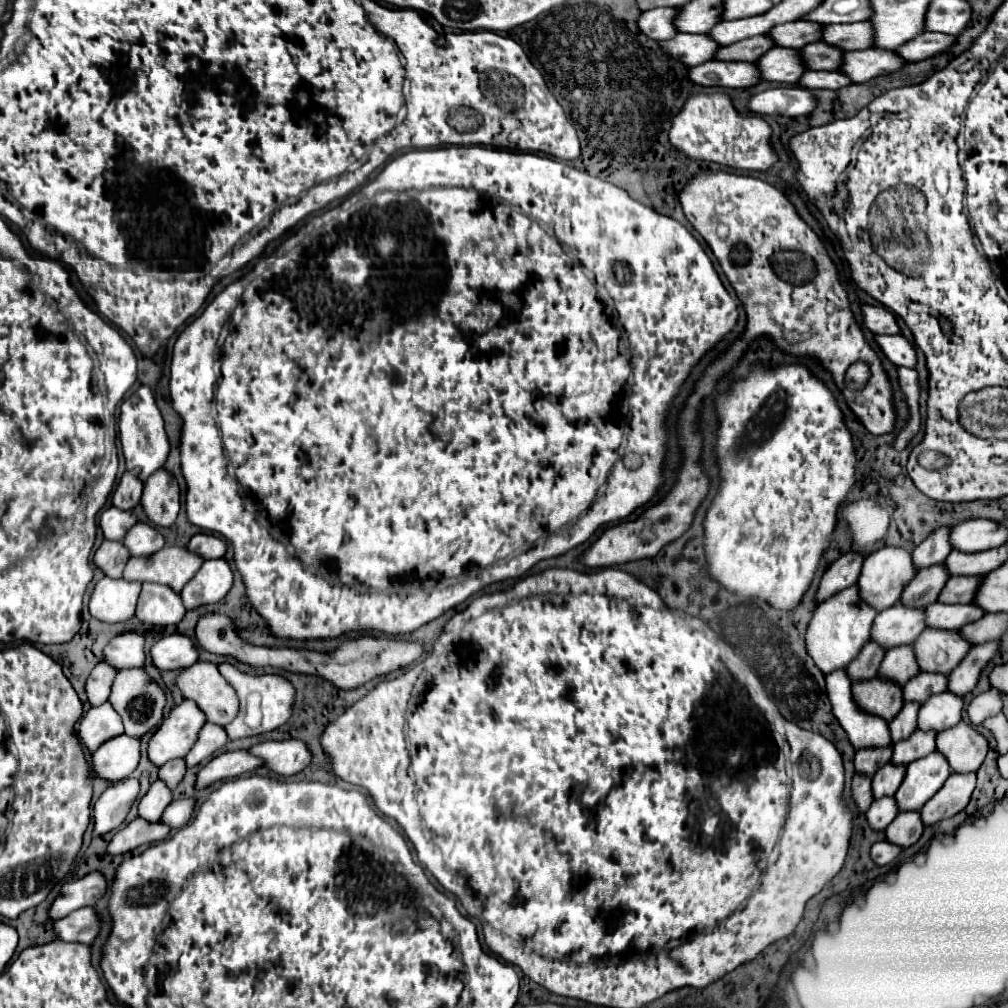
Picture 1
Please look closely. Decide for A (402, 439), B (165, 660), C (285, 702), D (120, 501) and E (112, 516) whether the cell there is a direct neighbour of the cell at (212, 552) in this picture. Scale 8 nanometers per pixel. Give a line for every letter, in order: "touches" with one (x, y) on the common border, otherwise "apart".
A: touches (217, 535)
B: apart
C: apart
D: apart
E: apart

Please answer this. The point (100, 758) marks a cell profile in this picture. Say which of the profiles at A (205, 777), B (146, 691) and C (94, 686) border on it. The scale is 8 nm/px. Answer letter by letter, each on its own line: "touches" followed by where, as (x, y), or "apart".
A: apart
B: touches (131, 736)
C: apart

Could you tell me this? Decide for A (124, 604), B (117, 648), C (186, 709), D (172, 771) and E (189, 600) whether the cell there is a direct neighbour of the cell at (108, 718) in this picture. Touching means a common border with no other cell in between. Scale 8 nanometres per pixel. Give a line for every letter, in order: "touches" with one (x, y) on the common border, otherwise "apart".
A: apart
B: apart
C: apart
D: apart
E: apart

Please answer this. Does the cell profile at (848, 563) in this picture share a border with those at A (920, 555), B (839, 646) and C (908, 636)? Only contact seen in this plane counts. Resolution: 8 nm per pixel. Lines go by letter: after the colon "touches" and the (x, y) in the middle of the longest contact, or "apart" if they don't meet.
A: apart
B: touches (837, 592)
C: apart

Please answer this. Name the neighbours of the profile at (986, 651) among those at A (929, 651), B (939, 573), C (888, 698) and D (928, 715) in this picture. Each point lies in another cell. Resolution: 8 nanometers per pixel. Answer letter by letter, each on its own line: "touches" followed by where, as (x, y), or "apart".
A: touches (960, 661)
B: apart
C: apart
D: touches (954, 694)

